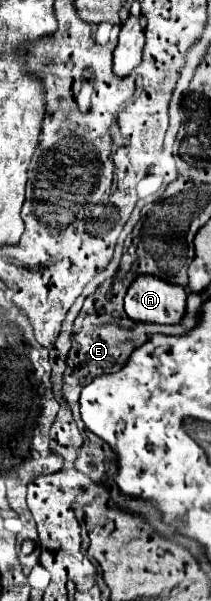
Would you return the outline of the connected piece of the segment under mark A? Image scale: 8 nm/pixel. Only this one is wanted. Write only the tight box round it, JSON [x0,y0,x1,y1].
[125,275,185,323]

